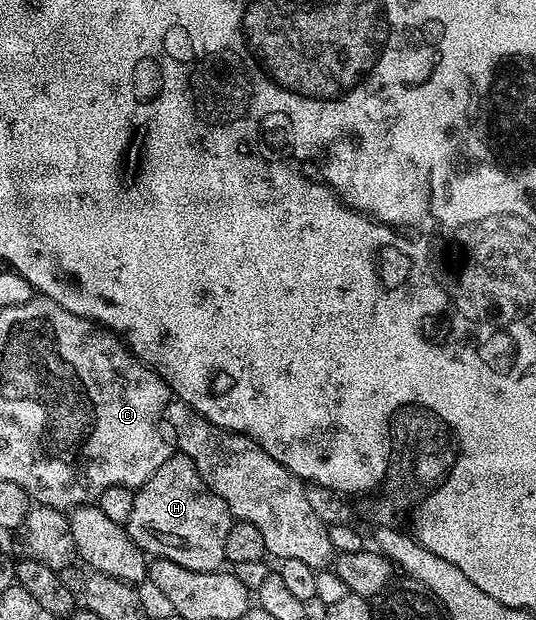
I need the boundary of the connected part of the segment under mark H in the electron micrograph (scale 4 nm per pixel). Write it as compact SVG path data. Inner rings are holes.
M179 451L174 452L163 463L163 467L159 467L159 471L155 471L155 475L151 475L151 479L147 479L135 489L135 507L131 511L131 519L127 526L129 537L137 544L141 550L150 558L160 559L177 563L179 567L187 567L191 571L207 571L208 573L218 572L226 564L225 548L227 547L227 531L231 531L235 518L231 510L227 507L227 503L223 503L223 499L219 499L219 495L215 495L215 491L211 491L207 487L207 483L203 483L203 479L199 475L199 471L195 467L195 463L187 455L183 455Z

